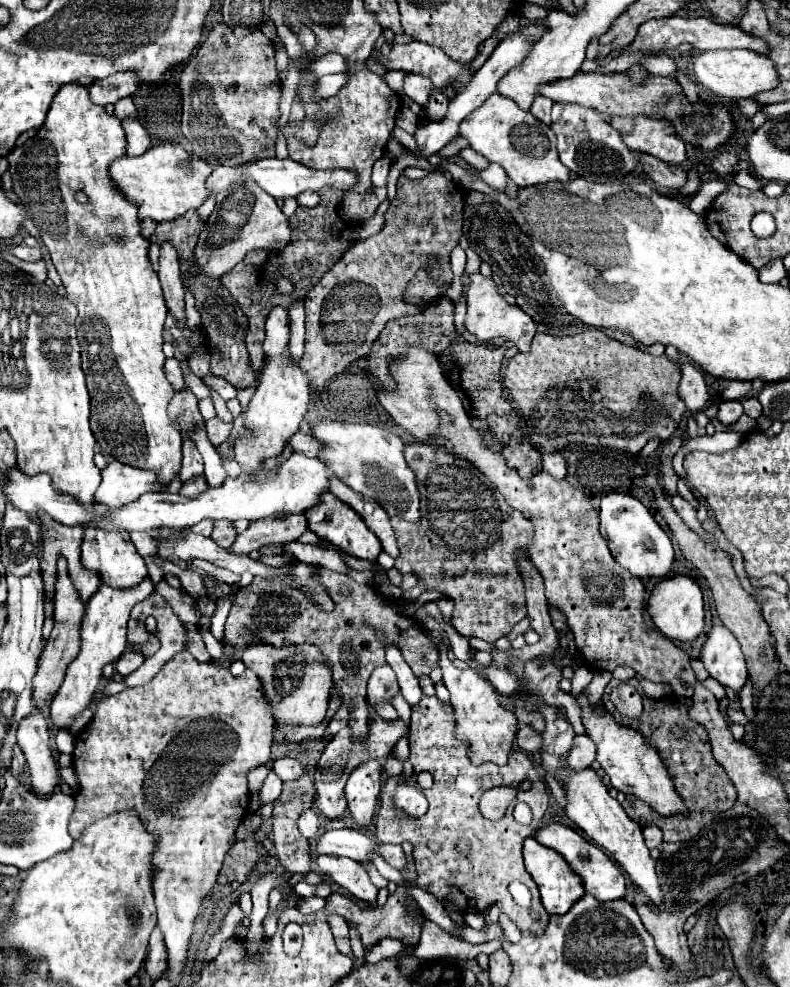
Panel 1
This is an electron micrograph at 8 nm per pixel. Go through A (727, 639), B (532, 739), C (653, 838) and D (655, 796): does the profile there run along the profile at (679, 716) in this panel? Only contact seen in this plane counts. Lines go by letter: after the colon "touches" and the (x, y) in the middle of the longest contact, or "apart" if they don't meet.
A: apart
B: apart
C: touches (658, 828)
D: touches (668, 774)

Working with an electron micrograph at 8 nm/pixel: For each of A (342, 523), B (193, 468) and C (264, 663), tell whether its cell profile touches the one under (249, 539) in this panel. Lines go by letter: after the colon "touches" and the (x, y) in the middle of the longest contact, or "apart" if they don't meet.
A: touches (307, 521)
B: apart
C: apart

